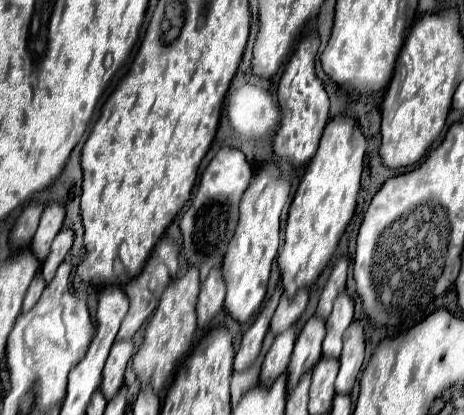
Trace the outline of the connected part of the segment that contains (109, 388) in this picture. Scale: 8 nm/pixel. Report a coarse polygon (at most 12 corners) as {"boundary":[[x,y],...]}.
{"boundary":[[119,341],[103,369],[101,391],[111,399],[123,385],[131,341]]}

